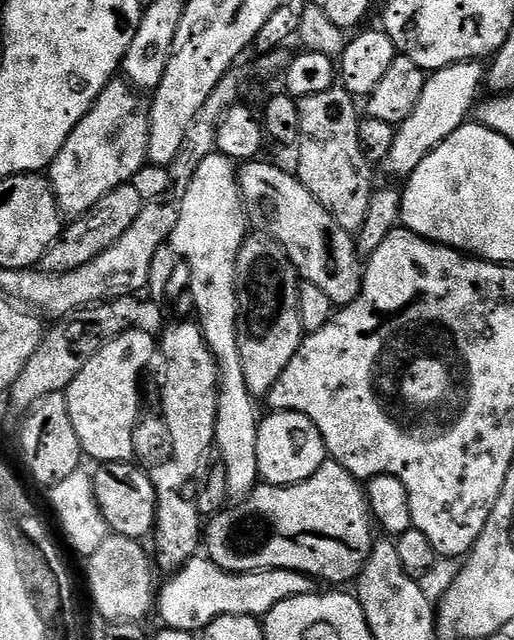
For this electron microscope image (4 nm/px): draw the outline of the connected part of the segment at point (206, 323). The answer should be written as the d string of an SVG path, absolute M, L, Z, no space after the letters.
M218 152L205 156L189 180L181 212L173 228L169 245L191 269L189 299L195 305L194 317L207 347L217 363L219 396L215 400L214 445L225 460L225 476L229 480L231 498L242 500L261 479L257 468L257 432L261 414L255 411L257 399L245 384L241 372L241 352L237 348L237 296L235 295L235 265L237 252L248 237L249 222L245 217L243 197L239 195L239 176L232 159Z

